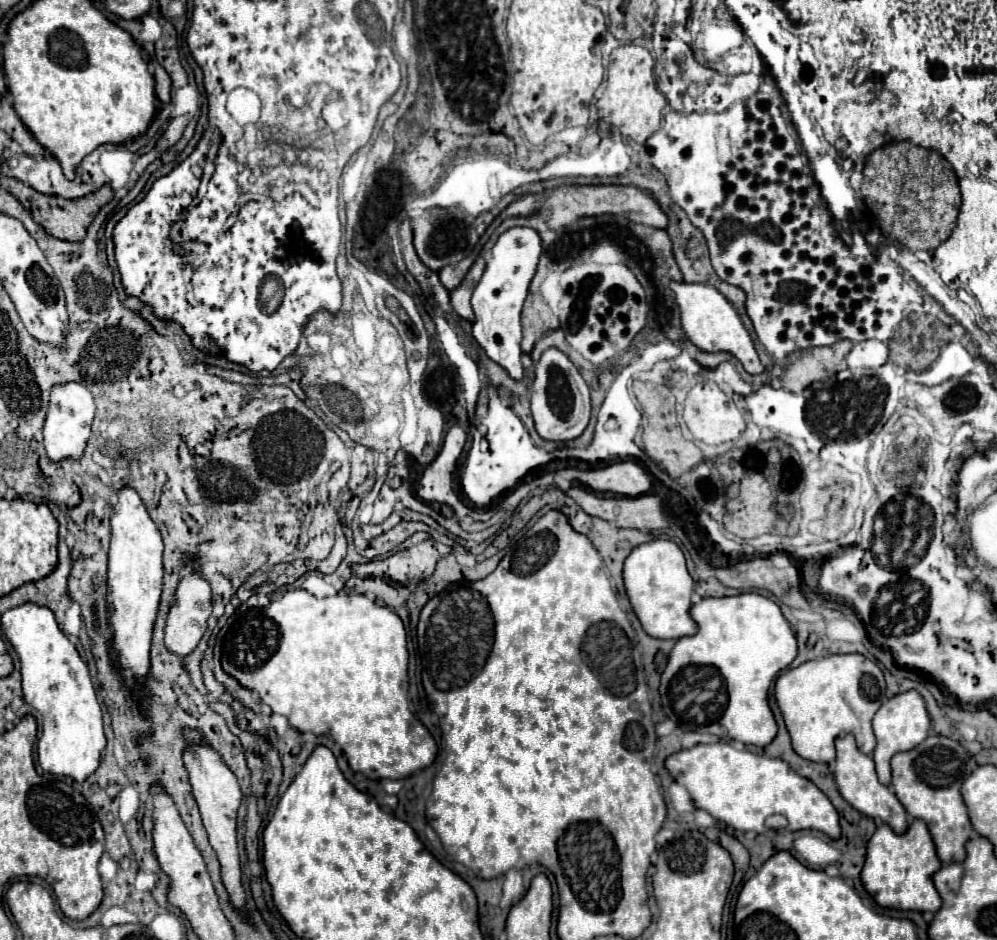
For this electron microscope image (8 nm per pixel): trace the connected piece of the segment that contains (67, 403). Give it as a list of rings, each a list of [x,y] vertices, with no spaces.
[[[66,382],[54,386],[50,392],[50,406],[44,422],[44,446],[50,460],[58,462],[62,458],[80,458],[86,440],[90,436],[90,424],[94,418],[94,398],[92,394],[78,382]]]

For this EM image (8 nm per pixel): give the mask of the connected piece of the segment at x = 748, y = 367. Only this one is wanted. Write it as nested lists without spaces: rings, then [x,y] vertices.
[[[670,282],[672,292],[676,294],[676,302],[680,308],[680,322],[694,346],[702,352],[730,352],[734,354],[748,374],[760,374],[762,364],[758,360],[756,348],[748,330],[744,328],[740,316],[732,308],[732,304],[710,284],[686,284],[686,282]]]

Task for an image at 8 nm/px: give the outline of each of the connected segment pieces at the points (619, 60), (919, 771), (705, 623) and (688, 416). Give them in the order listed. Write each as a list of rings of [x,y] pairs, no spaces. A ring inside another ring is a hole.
[[[636,44],[618,46],[608,58],[608,78],[602,98],[596,102],[598,116],[608,124],[618,128],[624,136],[642,144],[660,126],[662,110],[666,106],[664,94],[658,90],[654,80],[654,60],[650,52]]]
[[[932,734],[922,744],[918,744],[914,750],[900,752],[892,758],[892,790],[896,798],[902,802],[910,818],[924,820],[940,862],[962,862],[964,842],[974,834],[966,806],[960,796],[960,786],[964,778],[970,776],[970,772],[978,766],[972,758],[972,754],[956,740]]]
[[[748,592],[728,598],[702,598],[690,608],[690,616],[696,620],[698,632],[676,642],[658,688],[666,716],[682,730],[714,734],[754,746],[770,744],[778,732],[778,726],[766,700],[768,688],[780,670],[784,670],[796,658],[796,636],[780,608],[770,598]]]
[[[700,382],[688,392],[686,406],[684,406],[684,420],[690,432],[694,434],[694,438],[706,444],[724,444],[736,440],[746,428],[742,412],[736,408],[732,398],[726,396],[714,382]]]

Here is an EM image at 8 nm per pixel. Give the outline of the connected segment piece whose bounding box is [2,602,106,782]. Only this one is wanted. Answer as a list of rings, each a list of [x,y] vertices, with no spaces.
[[[26,602],[22,606],[10,608],[2,614],[2,632],[6,634],[8,642],[20,656],[22,664],[22,690],[24,700],[34,706],[42,718],[42,736],[38,740],[38,762],[44,772],[70,776],[76,782],[84,782],[100,764],[100,754],[106,746],[106,736],[102,732],[102,710],[96,700],[96,692],[92,688],[92,680],[88,674],[88,666],[80,660],[74,644],[64,636],[60,630],[52,610]]]

